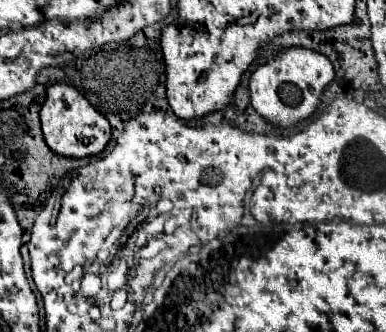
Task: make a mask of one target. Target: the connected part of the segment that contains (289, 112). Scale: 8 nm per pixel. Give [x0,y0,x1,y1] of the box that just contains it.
[250,46,334,126]

